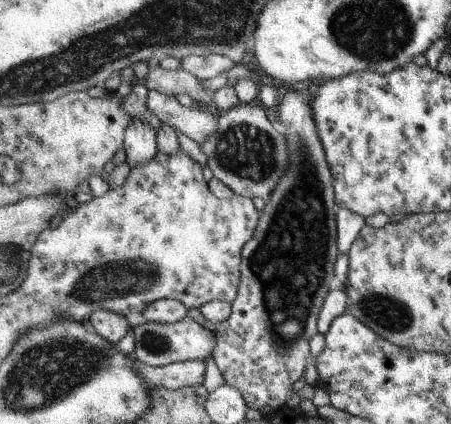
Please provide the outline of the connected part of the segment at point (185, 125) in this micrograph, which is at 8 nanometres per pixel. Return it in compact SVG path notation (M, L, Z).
M151 90L148 102L149 110L156 114L162 123L172 125L198 144L212 134L217 127L217 112L210 111L198 103L191 107L180 104L175 95Z

